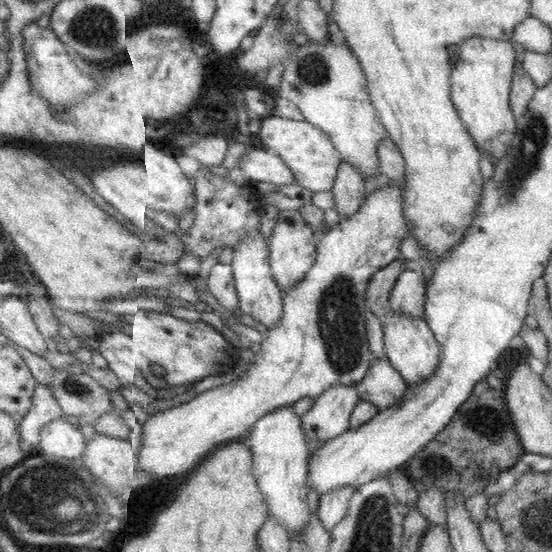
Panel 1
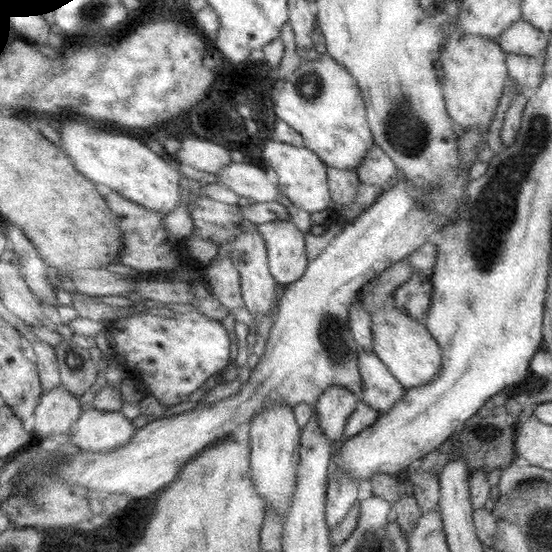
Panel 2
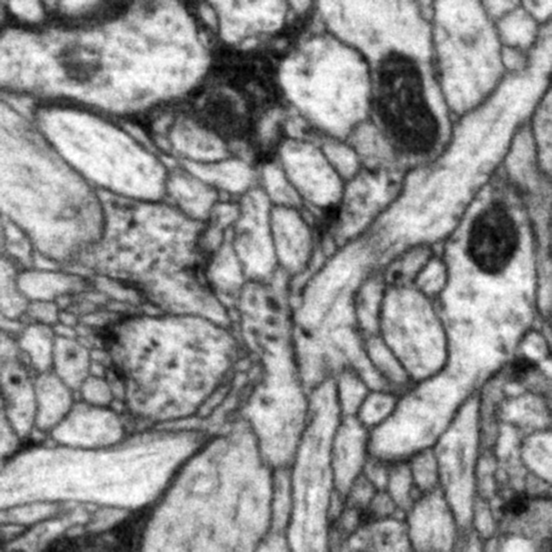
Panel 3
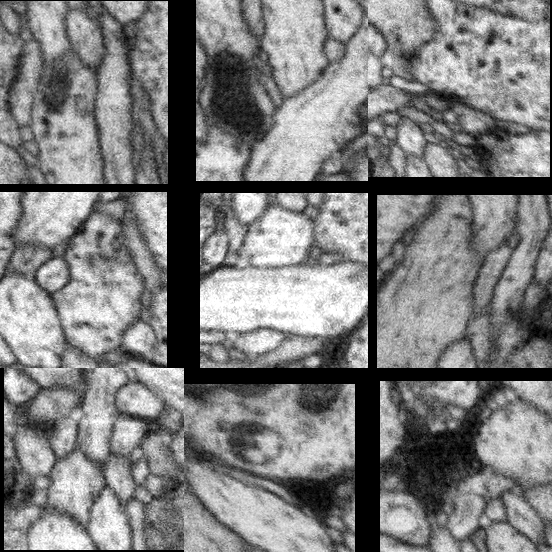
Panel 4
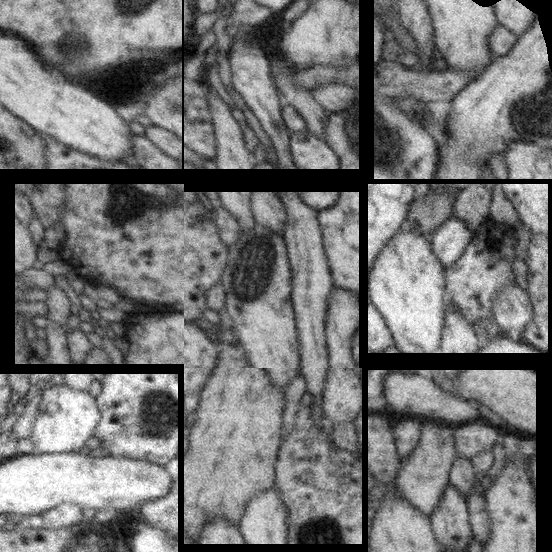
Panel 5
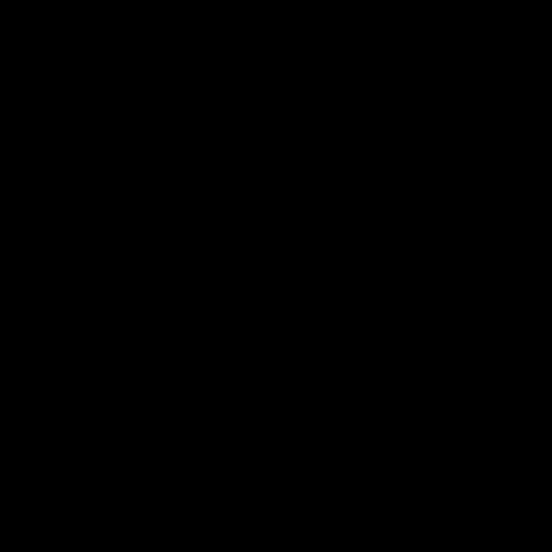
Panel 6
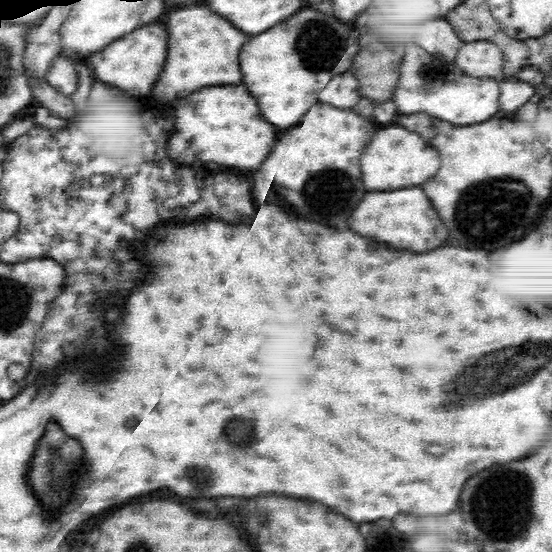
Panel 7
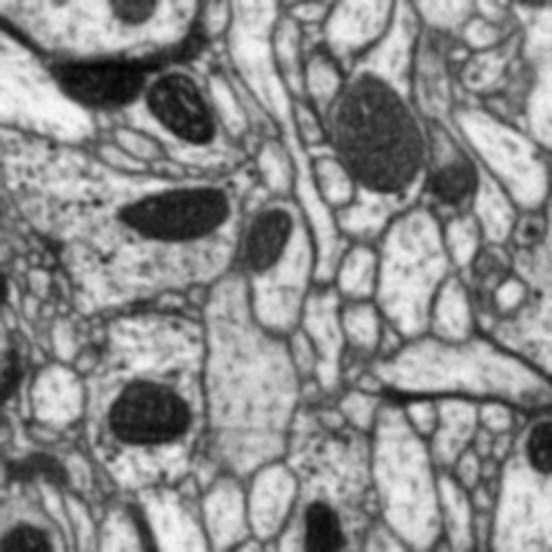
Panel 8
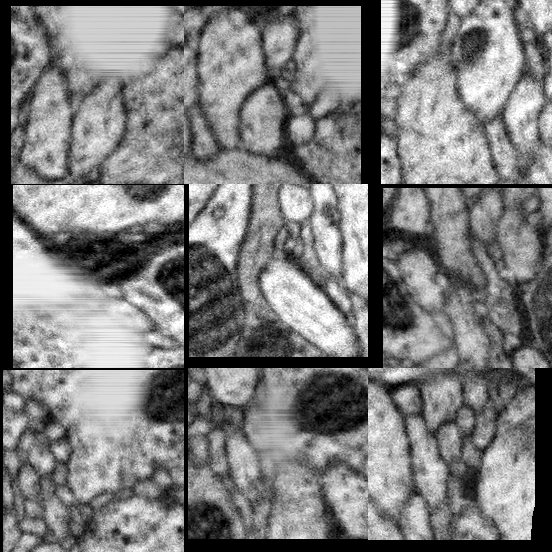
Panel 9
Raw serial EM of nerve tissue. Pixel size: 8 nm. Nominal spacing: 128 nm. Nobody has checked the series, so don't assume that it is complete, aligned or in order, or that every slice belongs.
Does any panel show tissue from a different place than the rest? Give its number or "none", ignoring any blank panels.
7

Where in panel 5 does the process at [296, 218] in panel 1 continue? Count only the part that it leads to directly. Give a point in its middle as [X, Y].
[269, 210]

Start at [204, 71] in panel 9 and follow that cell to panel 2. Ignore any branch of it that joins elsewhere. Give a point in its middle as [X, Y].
[404, 345]

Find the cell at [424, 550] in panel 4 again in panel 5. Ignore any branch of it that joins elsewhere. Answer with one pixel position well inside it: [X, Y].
[171, 144]

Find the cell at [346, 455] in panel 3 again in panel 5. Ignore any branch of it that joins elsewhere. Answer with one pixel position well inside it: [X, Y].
[345, 397]

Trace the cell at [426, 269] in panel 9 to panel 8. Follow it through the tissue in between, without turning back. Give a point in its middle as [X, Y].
[231, 110]

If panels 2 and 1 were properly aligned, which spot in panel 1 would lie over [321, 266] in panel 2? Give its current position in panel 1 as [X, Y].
[330, 252]

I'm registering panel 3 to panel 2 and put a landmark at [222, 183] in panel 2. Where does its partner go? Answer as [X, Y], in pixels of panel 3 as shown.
[222, 181]

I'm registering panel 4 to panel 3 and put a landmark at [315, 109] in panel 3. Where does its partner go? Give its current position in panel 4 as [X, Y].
[509, 488]

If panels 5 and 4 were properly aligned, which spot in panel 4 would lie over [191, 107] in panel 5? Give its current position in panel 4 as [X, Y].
[403, 503]

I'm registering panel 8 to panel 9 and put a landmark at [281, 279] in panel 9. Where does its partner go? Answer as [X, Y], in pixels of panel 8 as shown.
[458, 105]

